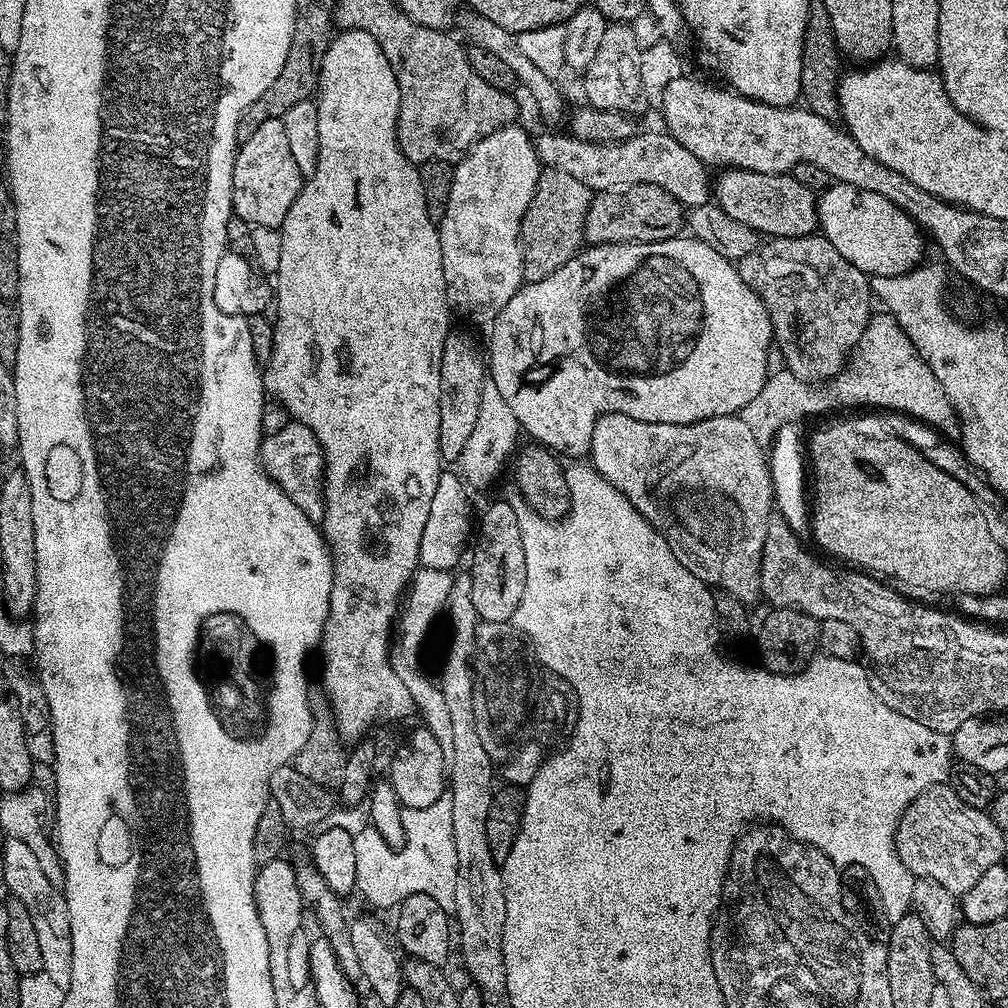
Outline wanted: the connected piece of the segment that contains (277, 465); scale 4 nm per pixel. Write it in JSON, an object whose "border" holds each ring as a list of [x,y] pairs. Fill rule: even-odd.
{"border":[[[289,419],[282,430],[264,436],[260,441],[260,465],[264,473],[306,514],[320,522],[324,519],[324,448],[310,426]]]}

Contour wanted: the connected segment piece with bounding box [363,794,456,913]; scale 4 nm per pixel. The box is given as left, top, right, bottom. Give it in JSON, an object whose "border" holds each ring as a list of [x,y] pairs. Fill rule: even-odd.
{"border":[[[446,794],[434,806],[429,808],[404,808],[402,822],[408,822],[404,828],[404,838],[410,838],[414,844],[410,854],[399,854],[404,858],[398,858],[396,870],[398,874],[386,874],[380,886],[382,890],[370,890],[366,888],[363,899],[372,903],[376,908],[395,909],[410,894],[430,894],[442,910],[451,913],[456,906],[456,855],[454,854],[454,821],[452,821],[450,806],[451,795]],[[426,842],[430,848],[424,848]],[[420,850],[420,852],[418,852]]]}

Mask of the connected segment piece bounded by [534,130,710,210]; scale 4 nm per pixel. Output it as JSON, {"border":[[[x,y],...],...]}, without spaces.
{"border":[[[637,131],[630,138],[621,140],[614,144],[594,144],[589,140],[579,140],[576,136],[565,134],[559,136],[556,132],[535,133],[534,143],[536,153],[540,159],[541,165],[558,170],[566,170],[566,174],[578,178],[578,182],[586,182],[586,186],[591,188],[593,193],[611,192],[613,190],[623,190],[634,184],[653,184],[662,186],[678,203],[682,204],[685,209],[691,210],[709,203],[710,200],[710,176],[708,180],[709,169],[682,146],[675,138],[668,135],[667,131],[660,132],[640,132]]]}

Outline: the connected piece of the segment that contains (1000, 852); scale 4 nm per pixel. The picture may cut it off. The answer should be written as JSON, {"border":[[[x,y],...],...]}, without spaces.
{"border":[[[947,783],[927,788],[905,810],[896,828],[897,861],[916,878],[930,878],[946,890],[962,894],[1004,857],[1005,833],[983,808],[966,806]]]}

